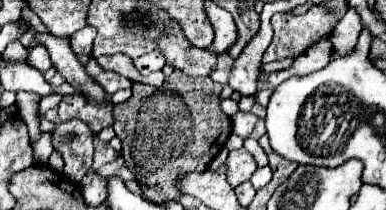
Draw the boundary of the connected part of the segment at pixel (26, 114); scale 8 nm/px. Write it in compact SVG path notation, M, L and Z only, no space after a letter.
M18 91L16 93L16 103L20 105L20 119L26 121L28 125L28 131L30 131L30 141L38 141L40 139L40 131L38 131L38 125L40 125L40 119L36 117L36 111L38 111L38 103L40 103L40 95L36 93L26 93L26 91Z

